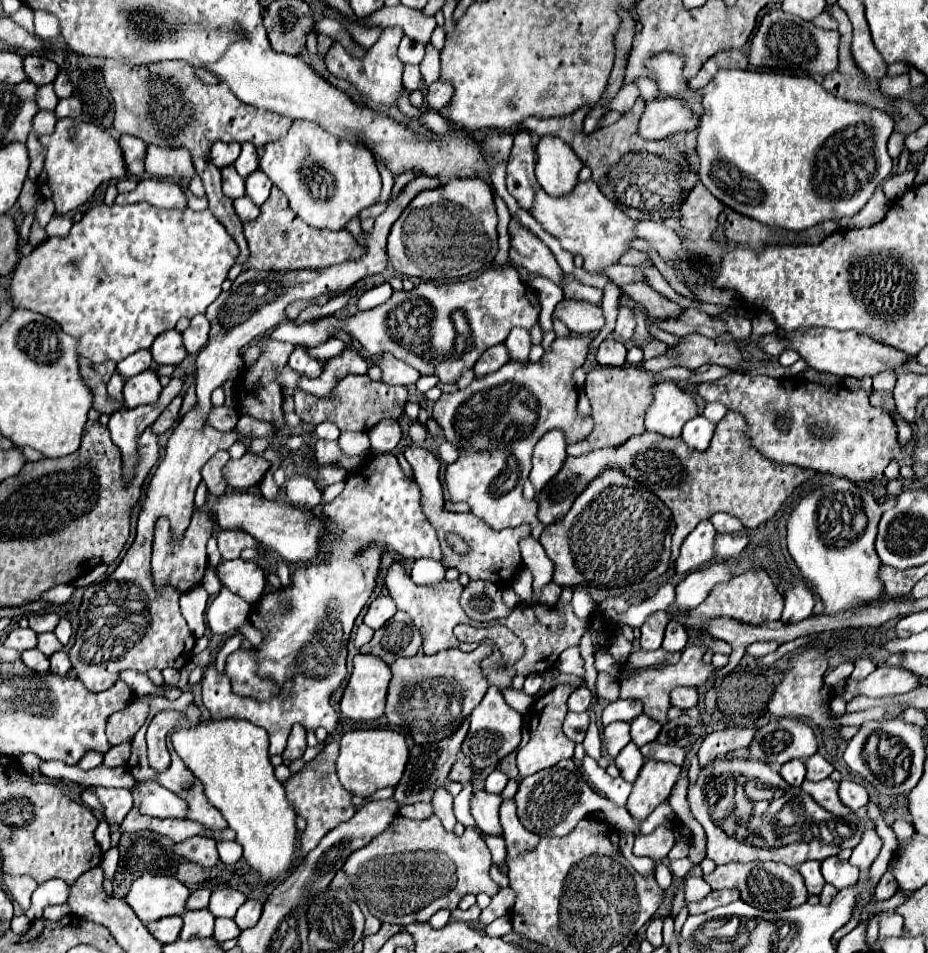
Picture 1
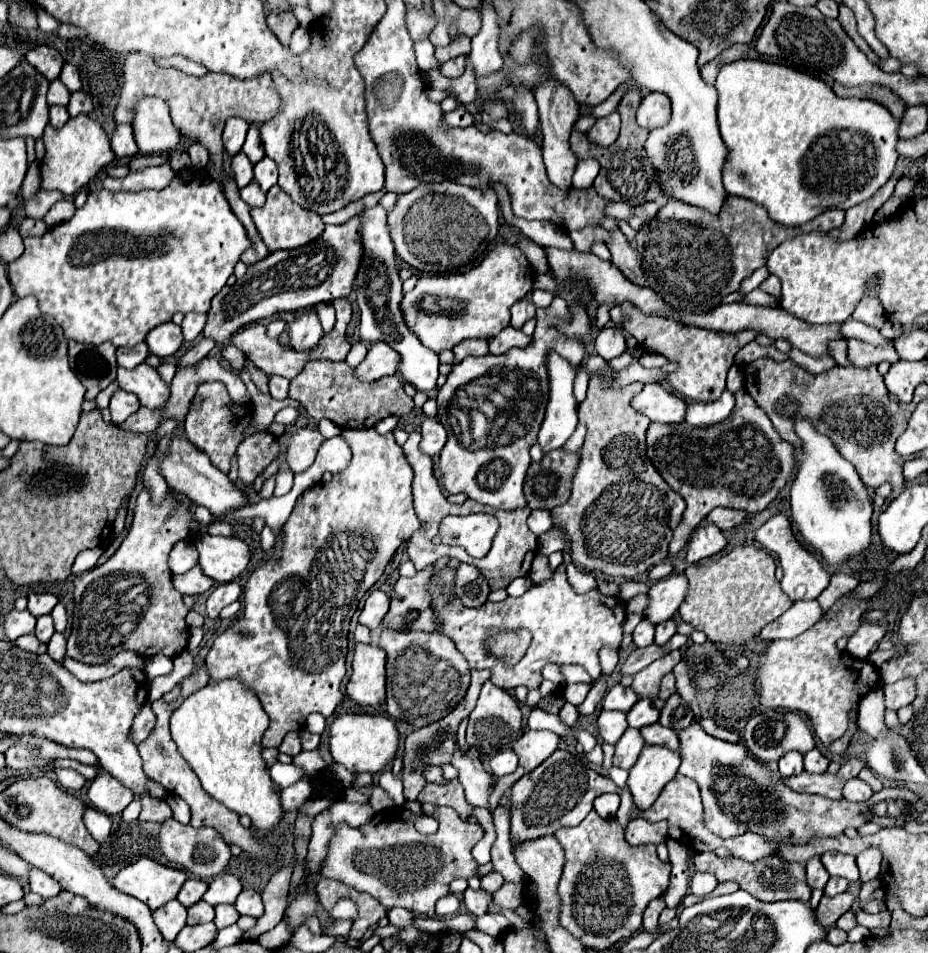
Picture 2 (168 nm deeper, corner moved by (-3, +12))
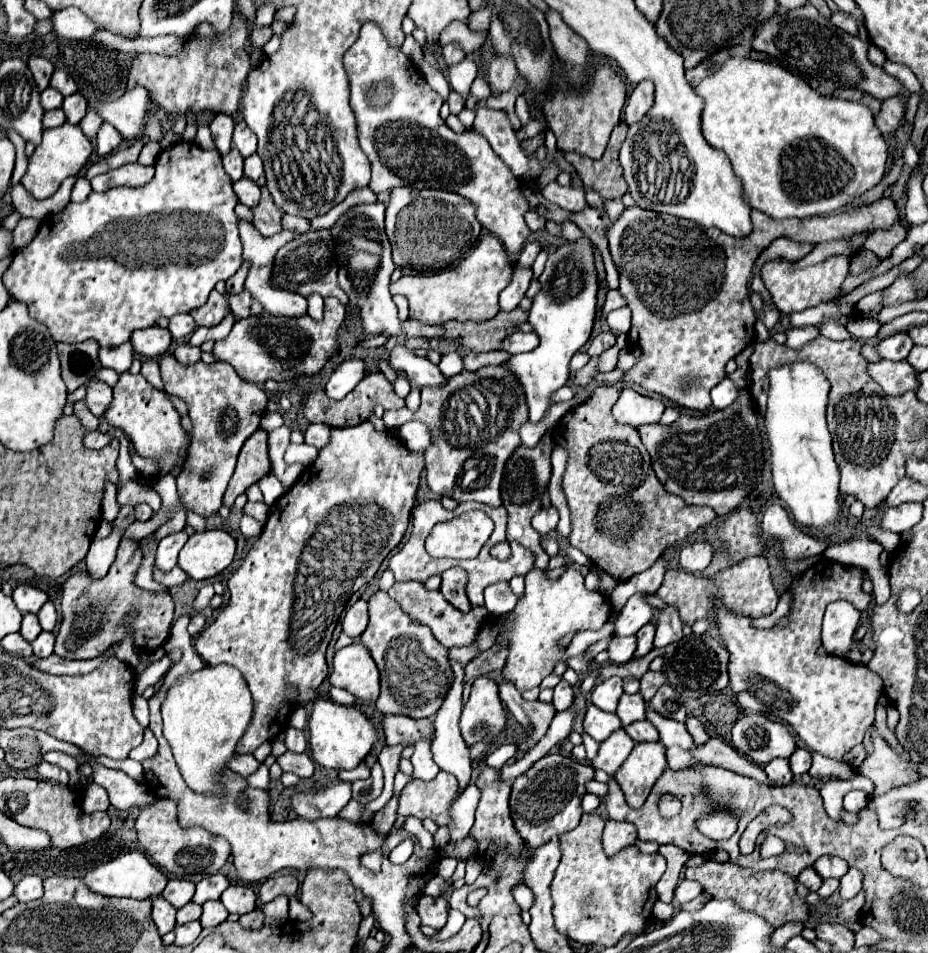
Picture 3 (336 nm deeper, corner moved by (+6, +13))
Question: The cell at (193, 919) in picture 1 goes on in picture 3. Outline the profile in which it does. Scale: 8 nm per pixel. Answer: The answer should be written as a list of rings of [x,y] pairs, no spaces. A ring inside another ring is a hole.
[[[189,902],[177,910],[177,924],[181,926],[181,924],[193,922],[193,920],[199,920],[199,916],[201,916],[201,906],[195,902]]]

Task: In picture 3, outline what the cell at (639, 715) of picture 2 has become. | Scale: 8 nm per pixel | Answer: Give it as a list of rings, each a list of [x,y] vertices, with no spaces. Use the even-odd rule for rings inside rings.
[[[623,694],[619,698],[619,706],[617,706],[617,716],[621,718],[623,726],[637,722],[637,720],[645,720],[645,700],[639,694]]]

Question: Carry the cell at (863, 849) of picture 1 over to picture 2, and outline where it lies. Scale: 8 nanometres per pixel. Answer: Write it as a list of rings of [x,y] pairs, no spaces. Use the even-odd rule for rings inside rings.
[[[870,847],[870,849],[864,849],[858,857],[856,857],[856,863],[858,863],[858,869],[860,869],[860,881],[868,881],[868,879],[874,879],[878,877],[880,873],[880,863],[882,863],[882,853],[878,847]]]

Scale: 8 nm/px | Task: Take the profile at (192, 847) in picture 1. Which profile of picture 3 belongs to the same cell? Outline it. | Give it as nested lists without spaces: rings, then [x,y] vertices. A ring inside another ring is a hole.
[[[159,798],[143,806],[135,820],[135,830],[139,844],[151,860],[177,878],[189,874],[217,874],[231,854],[231,846],[225,838],[209,834],[203,828],[181,828],[177,822],[177,804],[169,798]]]

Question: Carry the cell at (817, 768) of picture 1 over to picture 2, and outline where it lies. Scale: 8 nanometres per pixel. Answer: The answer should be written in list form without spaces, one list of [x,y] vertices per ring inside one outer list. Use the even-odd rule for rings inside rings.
[[[816,747],[804,755],[804,769],[810,773],[824,773],[828,769],[828,765],[830,765],[830,761]]]

